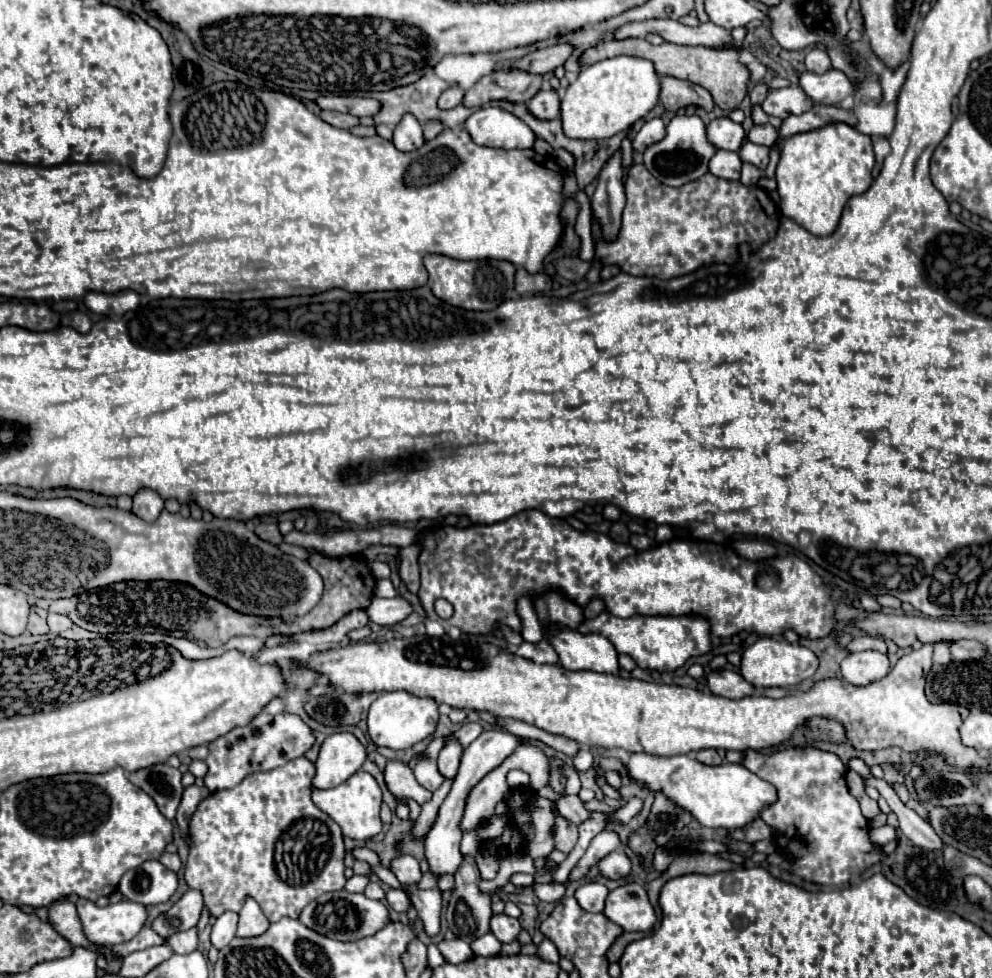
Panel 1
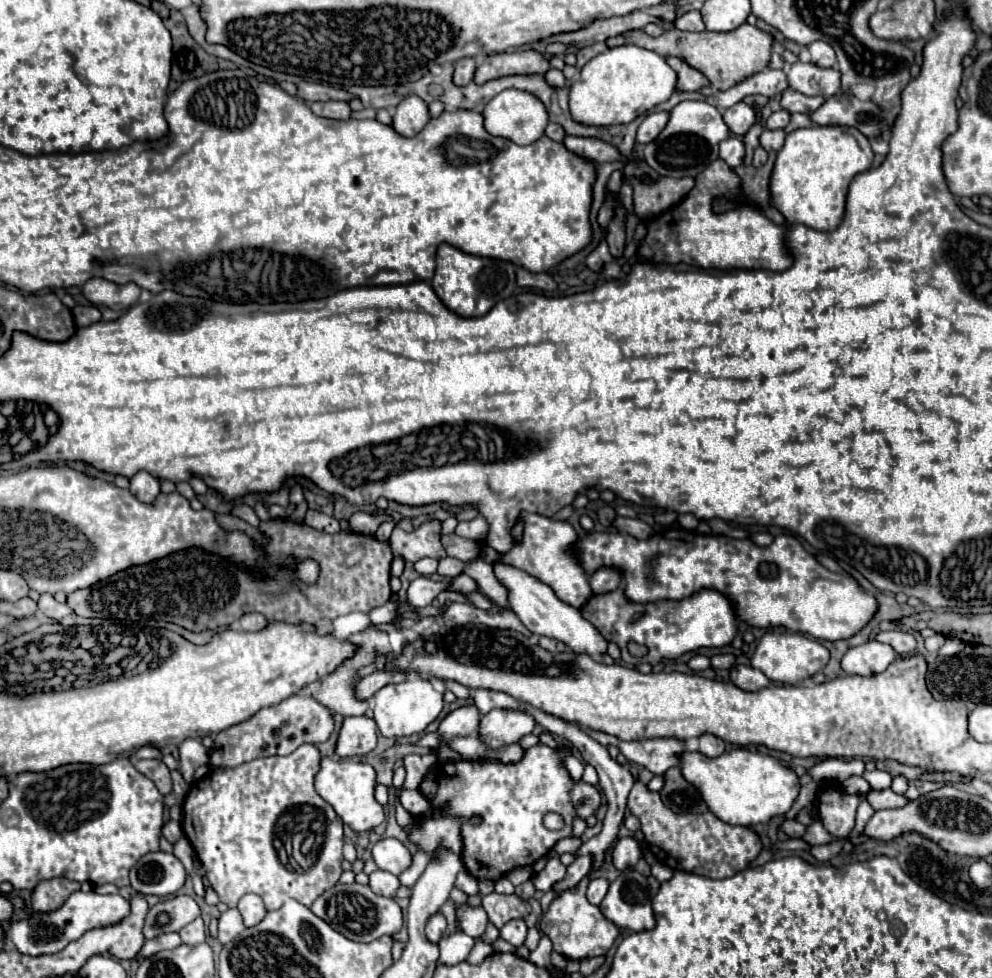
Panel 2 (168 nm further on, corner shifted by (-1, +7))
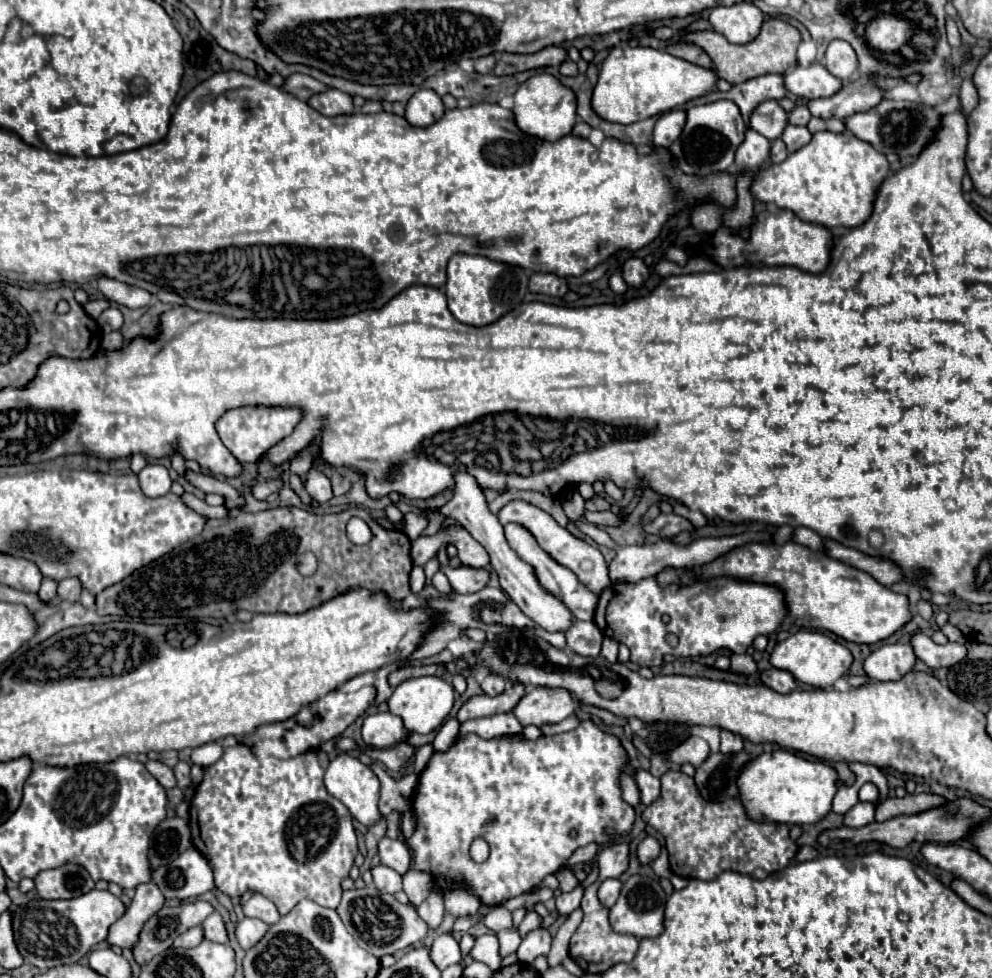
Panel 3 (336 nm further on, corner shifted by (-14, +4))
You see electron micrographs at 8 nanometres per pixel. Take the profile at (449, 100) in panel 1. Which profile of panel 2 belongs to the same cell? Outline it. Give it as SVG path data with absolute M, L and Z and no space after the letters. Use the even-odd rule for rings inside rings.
M466 57L460 59L456 63L456 71L454 71L454 83L456 85L468 85L474 79L474 71L476 71L476 59Z

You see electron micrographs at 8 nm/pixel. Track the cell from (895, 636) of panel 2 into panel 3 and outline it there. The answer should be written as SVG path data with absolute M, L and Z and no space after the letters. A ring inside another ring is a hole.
M913 634L911 636L911 646L913 652L919 660L923 660L929 668L943 668L943 666L953 666L955 662L963 660L967 656L967 648L961 644L945 644L939 646L935 644L927 634Z

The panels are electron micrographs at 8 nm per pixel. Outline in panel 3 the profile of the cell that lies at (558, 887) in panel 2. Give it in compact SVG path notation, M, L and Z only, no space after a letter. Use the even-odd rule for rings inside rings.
M577 884L571 892L559 894L559 896L557 896L557 912L563 914L563 916L571 914L575 908L579 908L583 894L585 894L585 886L583 886L583 884Z

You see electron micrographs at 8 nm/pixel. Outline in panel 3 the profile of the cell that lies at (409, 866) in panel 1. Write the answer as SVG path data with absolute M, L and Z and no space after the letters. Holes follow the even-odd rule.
M383 838L379 842L379 858L383 866L389 866L399 874L405 874L411 868L411 852L401 840Z

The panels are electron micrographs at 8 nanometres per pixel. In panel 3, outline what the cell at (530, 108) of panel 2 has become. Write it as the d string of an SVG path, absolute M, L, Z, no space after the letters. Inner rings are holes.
M539 74L529 78L519 86L519 90L513 96L513 116L521 132L555 142L563 136L567 136L577 120L575 114L575 94L561 86L561 82L549 74Z

